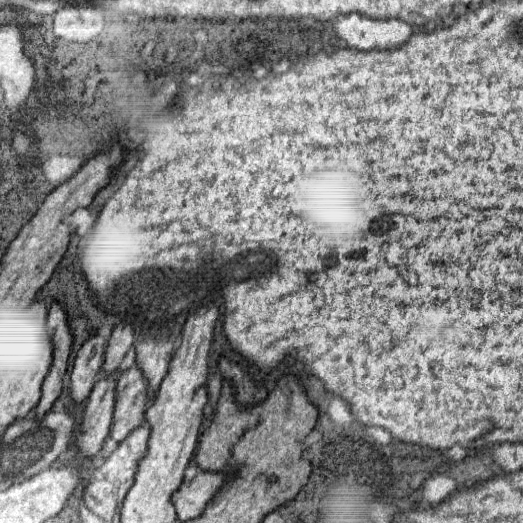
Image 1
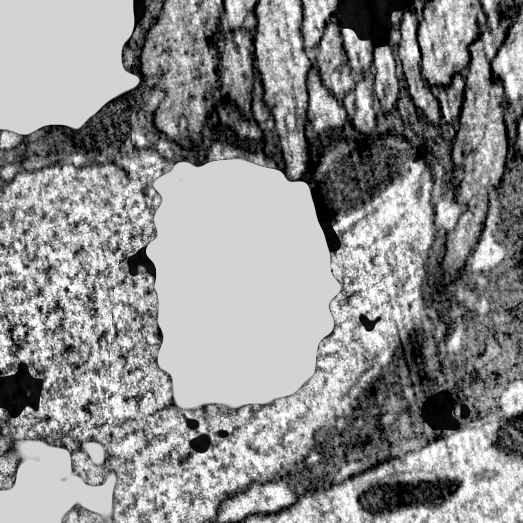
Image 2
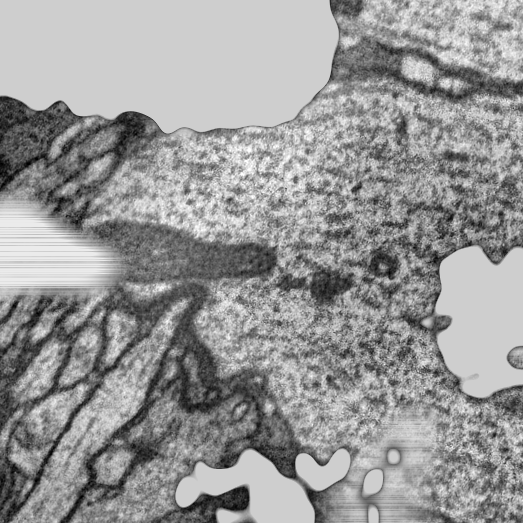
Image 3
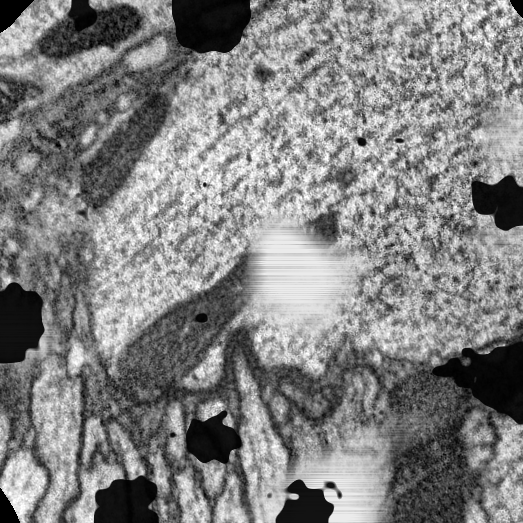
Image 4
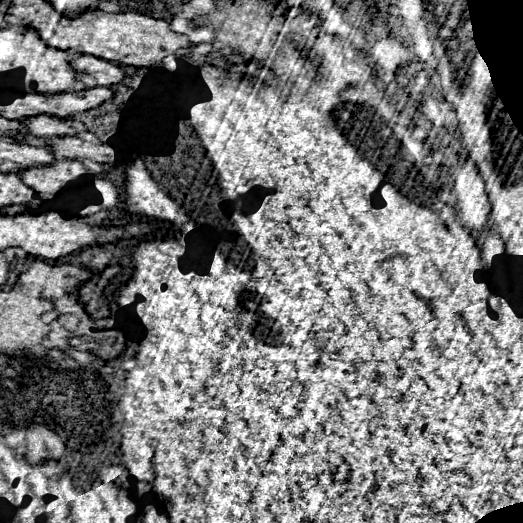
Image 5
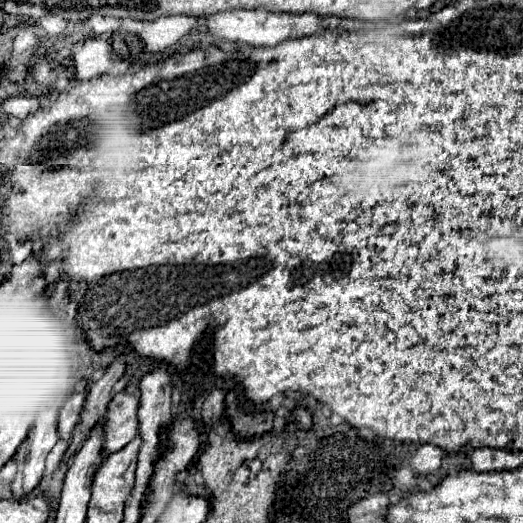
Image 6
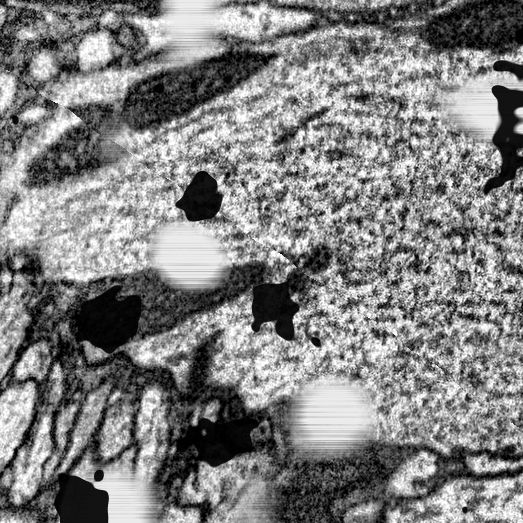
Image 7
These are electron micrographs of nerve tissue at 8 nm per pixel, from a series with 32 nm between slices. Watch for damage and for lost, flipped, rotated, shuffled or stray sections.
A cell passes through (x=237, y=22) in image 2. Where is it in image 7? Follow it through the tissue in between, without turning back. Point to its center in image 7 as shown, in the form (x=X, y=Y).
(x=178, y=522)

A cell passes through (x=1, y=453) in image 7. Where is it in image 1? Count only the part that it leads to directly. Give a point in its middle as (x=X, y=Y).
(x=12, y=388)

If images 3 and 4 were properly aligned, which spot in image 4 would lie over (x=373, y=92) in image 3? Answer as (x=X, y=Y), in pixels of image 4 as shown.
(x=212, y=65)

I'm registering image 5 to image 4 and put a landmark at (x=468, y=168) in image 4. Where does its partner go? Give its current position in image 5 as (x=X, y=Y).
(x=331, y=476)

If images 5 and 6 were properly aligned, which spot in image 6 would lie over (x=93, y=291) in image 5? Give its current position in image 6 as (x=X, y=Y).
(x=246, y=417)

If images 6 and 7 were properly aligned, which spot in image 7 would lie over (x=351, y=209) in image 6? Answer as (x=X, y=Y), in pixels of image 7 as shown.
(x=330, y=202)

